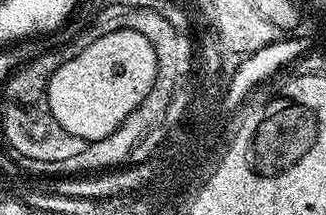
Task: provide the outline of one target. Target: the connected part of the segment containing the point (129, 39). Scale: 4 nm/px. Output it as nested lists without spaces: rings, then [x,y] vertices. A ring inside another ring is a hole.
[[[134,29],[116,30],[116,34],[104,34],[104,38],[96,38],[96,42],[92,42],[84,50],[80,50],[80,54],[76,54],[76,58],[64,62],[64,66],[60,66],[52,74],[52,78],[48,82],[48,106],[50,107],[50,116],[62,127],[67,136],[75,136],[85,142],[103,140],[105,136],[112,134],[118,129],[118,127],[146,101],[150,92],[155,91],[158,68],[156,51],[153,50],[152,43],[148,42],[143,34],[137,33]]]

